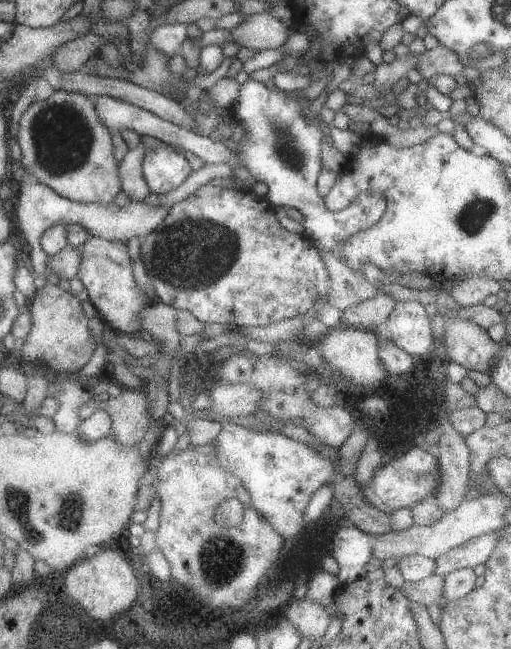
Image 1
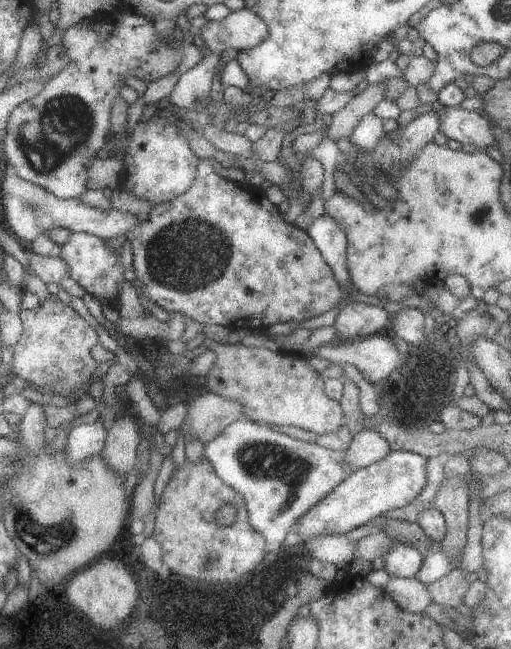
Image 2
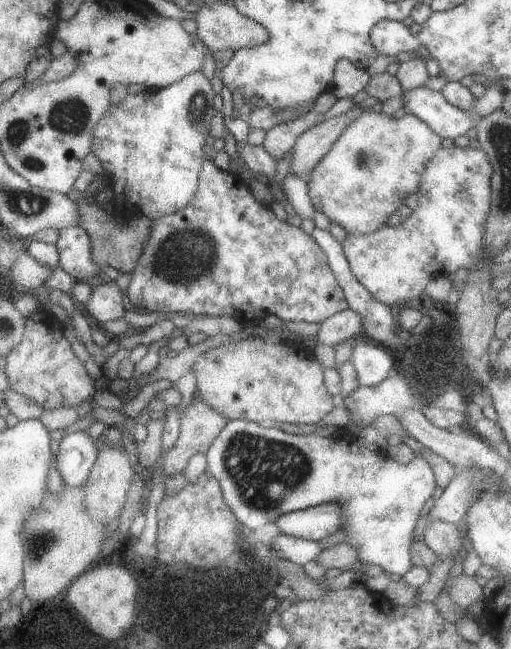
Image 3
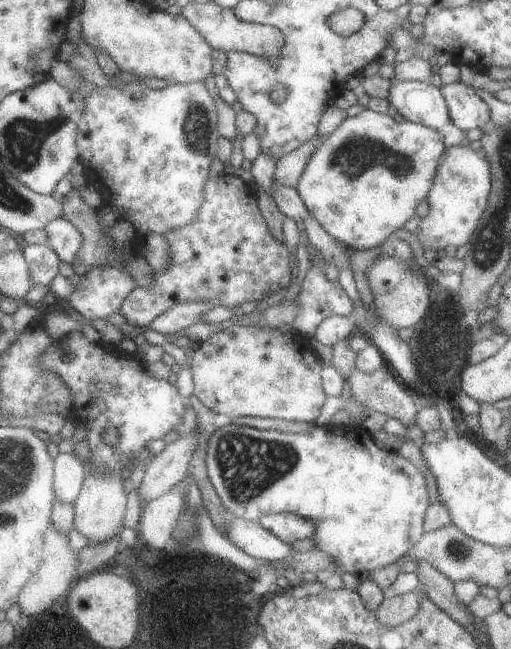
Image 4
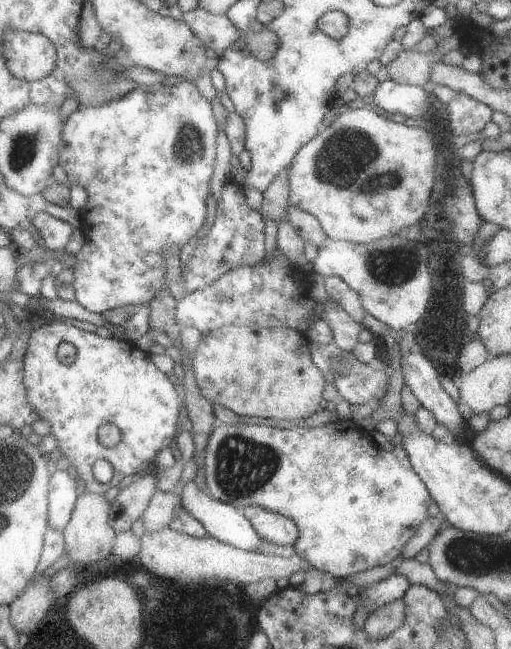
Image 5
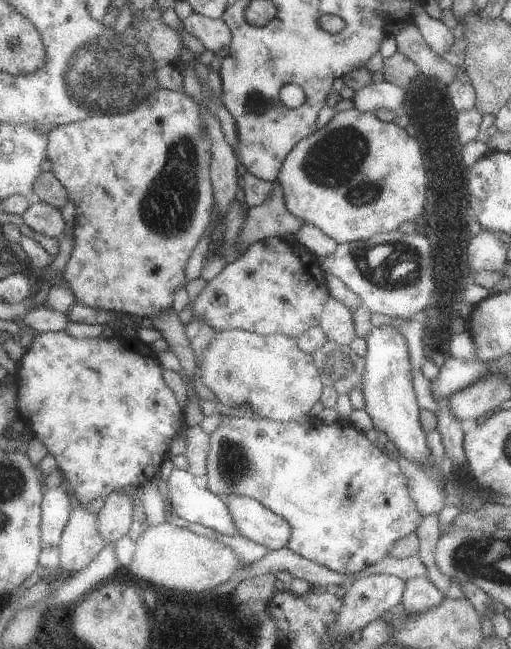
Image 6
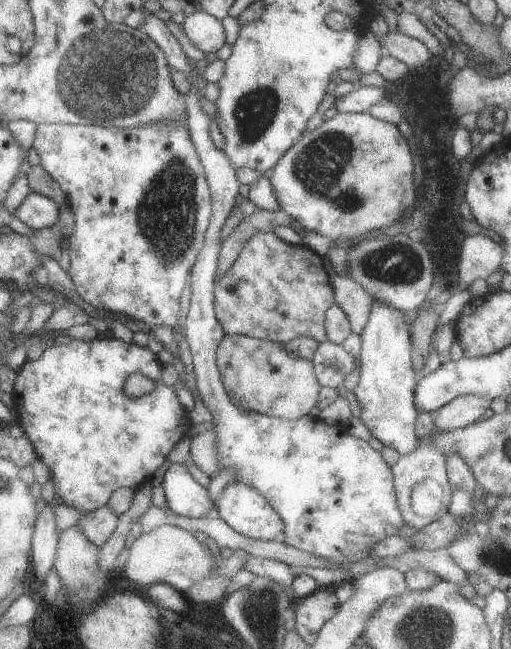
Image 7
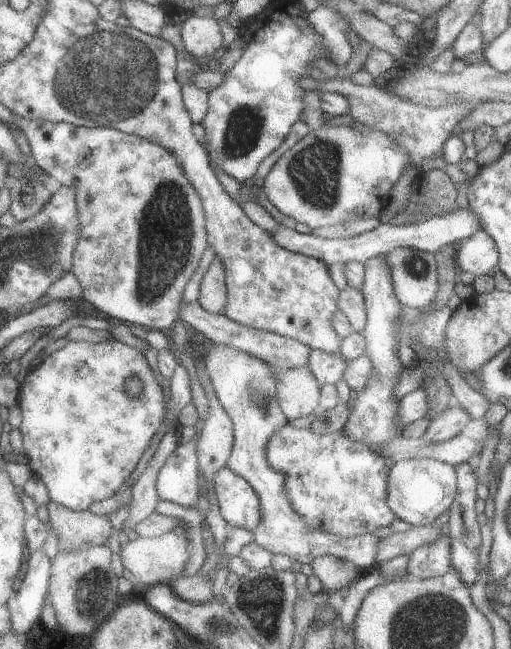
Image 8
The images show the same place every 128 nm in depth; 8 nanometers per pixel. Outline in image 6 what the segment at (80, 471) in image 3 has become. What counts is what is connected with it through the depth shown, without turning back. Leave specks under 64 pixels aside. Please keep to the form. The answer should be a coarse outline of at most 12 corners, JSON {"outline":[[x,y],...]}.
{"outline":[[62,483],[42,493],[40,548],[58,546],[70,513]]}

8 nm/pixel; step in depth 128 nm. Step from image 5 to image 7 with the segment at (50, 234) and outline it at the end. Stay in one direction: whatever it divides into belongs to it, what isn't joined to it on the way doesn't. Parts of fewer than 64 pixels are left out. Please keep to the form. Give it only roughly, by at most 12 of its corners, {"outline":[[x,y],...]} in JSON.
{"outline":[[30,192],[13,217],[36,231],[51,226],[59,206]]}

